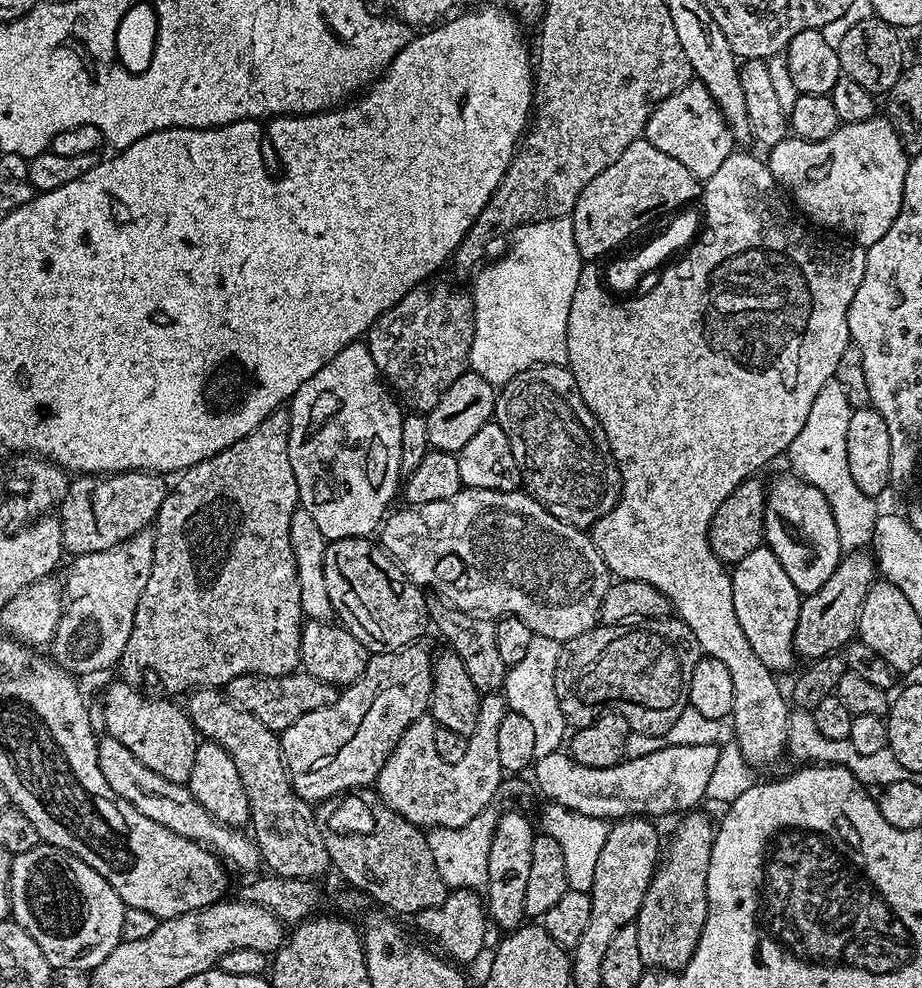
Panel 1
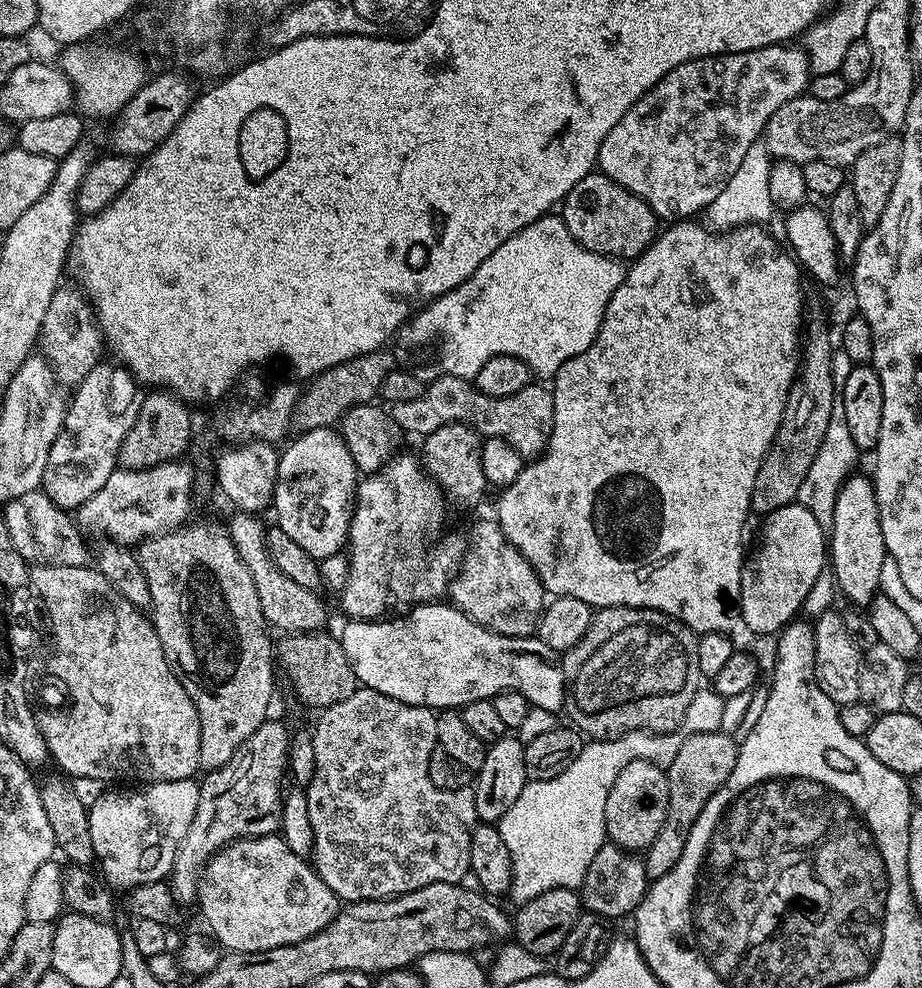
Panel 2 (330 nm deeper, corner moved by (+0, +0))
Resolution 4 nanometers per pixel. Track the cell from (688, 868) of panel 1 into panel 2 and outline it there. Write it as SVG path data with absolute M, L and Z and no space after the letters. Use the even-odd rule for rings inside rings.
M707 732L694 734L682 742L674 762L666 766L668 778L668 809L666 822L662 822L662 830L658 830L658 838L643 853L642 859L649 877L655 878L666 874L682 858L682 850L686 850L686 838L698 822L698 814L714 798L714 794L730 778L730 770L734 770L734 762L740 753L735 735L727 732Z

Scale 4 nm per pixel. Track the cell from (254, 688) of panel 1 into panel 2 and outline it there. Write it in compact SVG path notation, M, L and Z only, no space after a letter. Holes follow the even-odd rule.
M328 630L318 632L294 632L279 637L274 648L278 668L288 675L296 696L315 710L323 710L349 698L358 687L358 681L339 639Z

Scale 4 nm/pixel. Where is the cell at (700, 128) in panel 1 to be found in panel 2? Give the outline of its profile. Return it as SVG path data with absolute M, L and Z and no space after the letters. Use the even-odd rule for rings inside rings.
M771 44L749 52L727 52L725 56L703 56L697 60L686 62L682 66L670 70L670 74L663 76L644 97L638 102L634 102L634 106L630 106L630 110L626 110L626 114L622 114L618 126L614 126L614 130L610 130L610 134L606 134L606 138L600 143L599 171L614 182L618 182L618 186L630 190L630 194L642 198L652 207L652 213L661 221L680 222L685 218L695 217L692 216L695 212L703 213L708 205L714 202L714 198L718 198L718 194L722 194L722 186L726 186L726 182L730 182L734 170L738 170L742 158L746 158L750 146L763 137L764 128L772 115L782 106L786 106L786 102L805 95L809 79L808 56L804 53L803 47L788 44Z

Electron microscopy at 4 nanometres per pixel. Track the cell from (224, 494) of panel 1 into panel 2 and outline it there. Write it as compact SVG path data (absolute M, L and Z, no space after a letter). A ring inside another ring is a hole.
M377 350L354 358L350 362L342 362L333 368L327 368L311 381L309 388L305 387L296 403L292 415L292 428L297 433L309 432L315 428L327 428L339 425L340 419L359 404L375 401L380 394L380 387L388 372L393 371L392 356L388 350Z

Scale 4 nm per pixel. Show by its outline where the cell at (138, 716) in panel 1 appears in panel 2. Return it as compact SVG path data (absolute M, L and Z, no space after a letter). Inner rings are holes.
M38 564L30 572L30 588L33 593L40 595L44 608L48 611L48 620L52 623L50 639L58 642L60 652L64 652L64 660L60 660L60 676L68 680L68 688L72 688L72 696L80 700L72 712L60 712L57 716L48 716L46 724L41 726L40 732L48 747L48 754L53 764L65 777L80 780L132 780L128 782L155 782L157 780L190 780L201 771L200 767L200 723L198 710L186 694L186 686L178 682L174 670L170 670L170 662L166 662L166 654L162 650L162 642L158 638L151 619L141 609L136 608L97 571L95 567L85 566L50 566Z

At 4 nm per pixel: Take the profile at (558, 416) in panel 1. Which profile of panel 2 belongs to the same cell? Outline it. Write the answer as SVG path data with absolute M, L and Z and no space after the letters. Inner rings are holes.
M439 375L425 387L419 398L413 398L410 402L393 404L390 411L394 422L398 422L401 433L404 434L417 432L417 437L423 438L434 434L434 430L438 430L438 426L446 426L450 422L463 422L463 424L470 425L475 432L480 433L481 437L497 436L510 442L510 446L514 446L514 450L518 450L518 454L522 454L526 458L535 458L547 448L548 439L554 426L554 398L551 391L545 385L543 388L539 383L527 384L522 390L518 390L518 394L506 394L506 398L494 398L482 394L469 381L462 378Z

